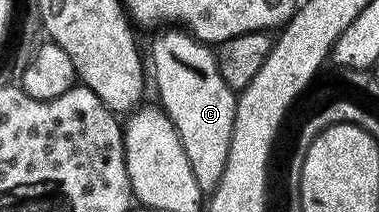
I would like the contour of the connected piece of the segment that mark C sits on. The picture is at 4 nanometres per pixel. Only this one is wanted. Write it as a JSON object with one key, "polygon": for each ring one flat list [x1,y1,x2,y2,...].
{"polygon":[[175,28,160,34,163,35,151,46,151,58,149,54,150,69,152,66,156,74,158,105,177,128,177,136,181,136,181,148,185,148,189,168,193,168,193,180,204,192,210,192,221,180,221,172,225,172,237,94,225,84,208,43]]}

